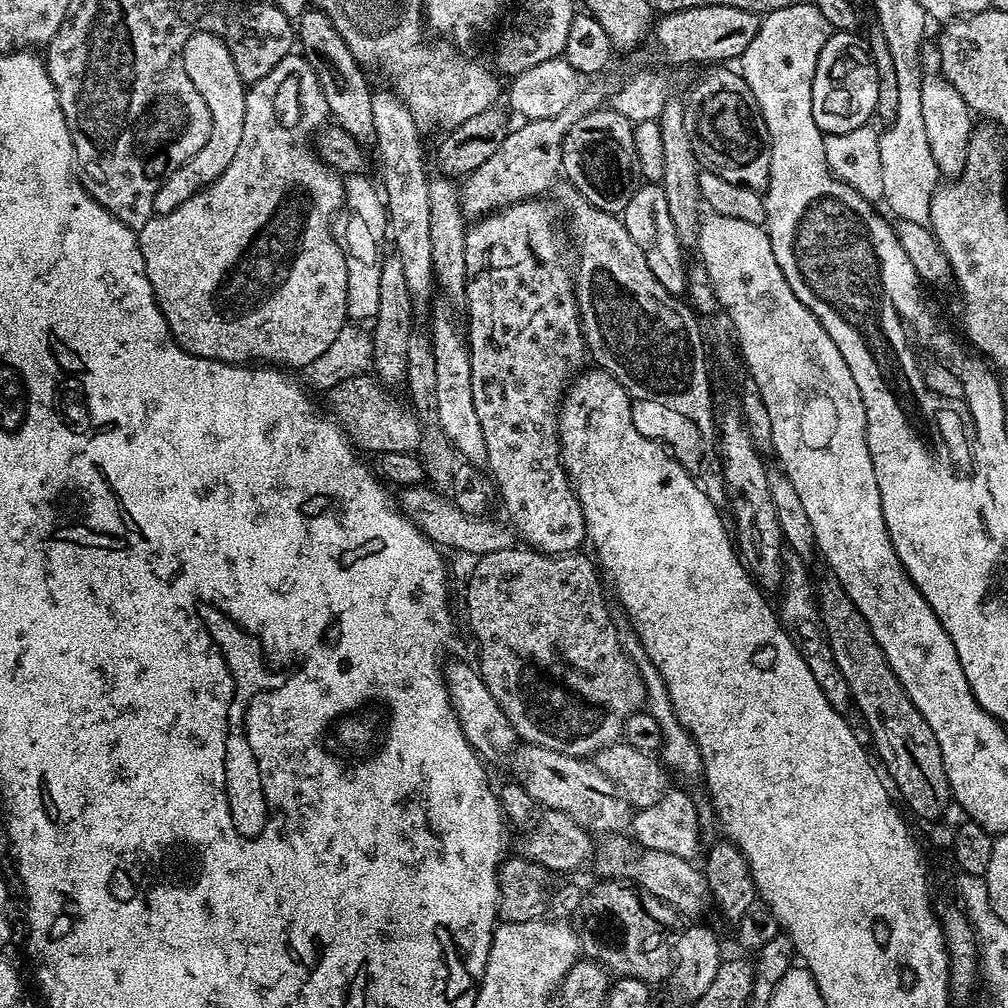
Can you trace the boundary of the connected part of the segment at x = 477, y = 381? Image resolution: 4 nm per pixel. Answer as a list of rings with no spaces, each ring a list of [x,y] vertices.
[[[537,198],[534,200],[523,200],[517,204],[511,204],[508,208],[498,208],[495,212],[492,212],[489,216],[479,217],[475,221],[476,224],[469,227],[466,231],[466,294],[463,298],[463,303],[468,304],[468,320],[466,316],[466,335],[468,337],[468,349],[470,350],[470,378],[474,385],[474,407],[478,413],[478,419],[482,425],[482,434],[486,434],[486,454],[488,455],[488,462],[486,465],[487,471],[490,473],[492,483],[495,484],[498,493],[499,503],[504,503],[504,508],[508,511],[507,519],[510,521],[511,527],[518,533],[519,539],[523,541],[527,547],[543,552],[546,556],[561,556],[563,552],[574,552],[581,547],[580,543],[585,543],[588,527],[586,526],[586,518],[582,514],[582,506],[578,502],[576,497],[576,491],[572,488],[572,483],[568,480],[568,472],[564,469],[564,461],[560,454],[560,418],[559,410],[563,401],[565,391],[570,383],[570,377],[573,374],[579,373],[581,369],[585,367],[584,356],[586,360],[586,345],[584,342],[584,329],[580,327],[580,307],[576,304],[576,290],[574,287],[574,276],[570,271],[568,272],[568,264],[562,257],[556,253],[556,216],[548,209],[547,199]]]

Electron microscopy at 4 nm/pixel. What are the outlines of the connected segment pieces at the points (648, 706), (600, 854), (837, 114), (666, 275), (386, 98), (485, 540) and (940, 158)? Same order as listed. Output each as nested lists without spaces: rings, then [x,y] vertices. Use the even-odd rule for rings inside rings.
[[[620,614],[615,617],[615,622],[618,642],[622,642],[622,650],[627,652],[629,658],[634,662],[634,666],[638,666],[638,670],[642,674],[642,682],[646,690],[644,708],[654,718],[654,722],[658,722],[658,730],[662,730],[664,735],[664,745],[659,751],[664,766],[675,775],[677,772],[682,779],[686,780],[685,782],[699,781],[704,774],[702,754],[698,750],[694,738],[682,726],[682,722],[678,722],[678,718],[674,714],[674,706],[670,702],[668,687],[662,678],[662,674],[656,669],[654,662],[650,660],[650,654],[646,654],[636,629],[632,627],[632,621],[627,616]]]
[[[612,834],[601,839],[594,852],[594,865],[604,878],[623,878],[652,895],[653,901],[661,900],[684,916],[700,918],[707,908],[713,907],[710,886],[703,871],[693,861],[678,858],[678,854],[665,854],[662,850],[650,850],[636,843],[628,834]]]
[[[836,30],[822,46],[812,79],[812,113],[821,132],[833,136],[858,130],[873,119],[878,102],[878,74],[867,47],[852,30]]]
[[[656,182],[641,183],[640,189],[630,198],[630,206],[622,213],[626,230],[630,230],[630,238],[638,242],[638,250],[642,250],[642,258],[646,258],[646,266],[650,266],[654,278],[666,286],[672,296],[683,297],[688,291],[686,275],[685,249],[680,247],[678,234],[674,234],[674,221],[670,218],[670,206],[666,202],[663,187]]]
[[[391,90],[373,91],[374,102],[374,144],[380,147],[380,176],[384,179],[382,184],[382,199],[388,213],[388,226],[390,240],[396,243],[394,254],[402,262],[402,270],[406,273],[406,286],[410,286],[410,294],[417,305],[427,305],[433,299],[434,273],[432,271],[432,251],[430,250],[430,186],[428,181],[430,173],[424,165],[424,148],[420,145],[422,133],[414,122],[410,110],[400,101],[399,96]]]
[[[427,483],[400,488],[398,503],[404,517],[410,522],[414,522],[414,526],[418,526],[418,530],[422,530],[424,536],[444,550],[457,548],[460,552],[469,552],[472,558],[479,558],[494,550],[506,550],[513,547],[518,540],[517,533],[503,519],[501,519],[502,521],[492,520],[491,515],[471,516],[466,514],[466,510],[458,510],[456,503],[443,491],[437,491]]]
[[[923,43],[920,47],[920,65],[922,82],[922,122],[925,123],[926,142],[930,154],[934,157],[936,168],[946,178],[960,176],[966,164],[966,153],[969,150],[969,138],[972,136],[974,118],[971,109],[962,101],[954,86],[940,74],[941,54],[935,44]]]

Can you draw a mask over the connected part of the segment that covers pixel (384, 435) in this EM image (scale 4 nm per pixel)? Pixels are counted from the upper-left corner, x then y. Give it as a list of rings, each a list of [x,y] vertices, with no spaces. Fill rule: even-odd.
[[[372,374],[346,378],[346,382],[327,389],[328,404],[333,408],[336,423],[361,453],[416,452],[421,447],[422,427],[418,416],[392,392],[395,391]]]

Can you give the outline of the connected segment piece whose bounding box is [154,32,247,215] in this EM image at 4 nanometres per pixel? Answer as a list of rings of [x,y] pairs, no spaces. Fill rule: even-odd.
[[[196,32],[186,40],[186,45],[183,46],[182,62],[183,69],[194,83],[194,88],[198,90],[198,94],[202,95],[202,100],[206,102],[207,109],[210,110],[211,130],[202,149],[161,181],[158,193],[154,196],[154,208],[157,215],[177,209],[182,202],[186,202],[187,198],[192,197],[196,192],[203,191],[209,184],[216,181],[225,172],[226,167],[234,162],[239,143],[242,142],[247,87],[246,82],[238,74],[229,48],[216,35],[209,32]]]

